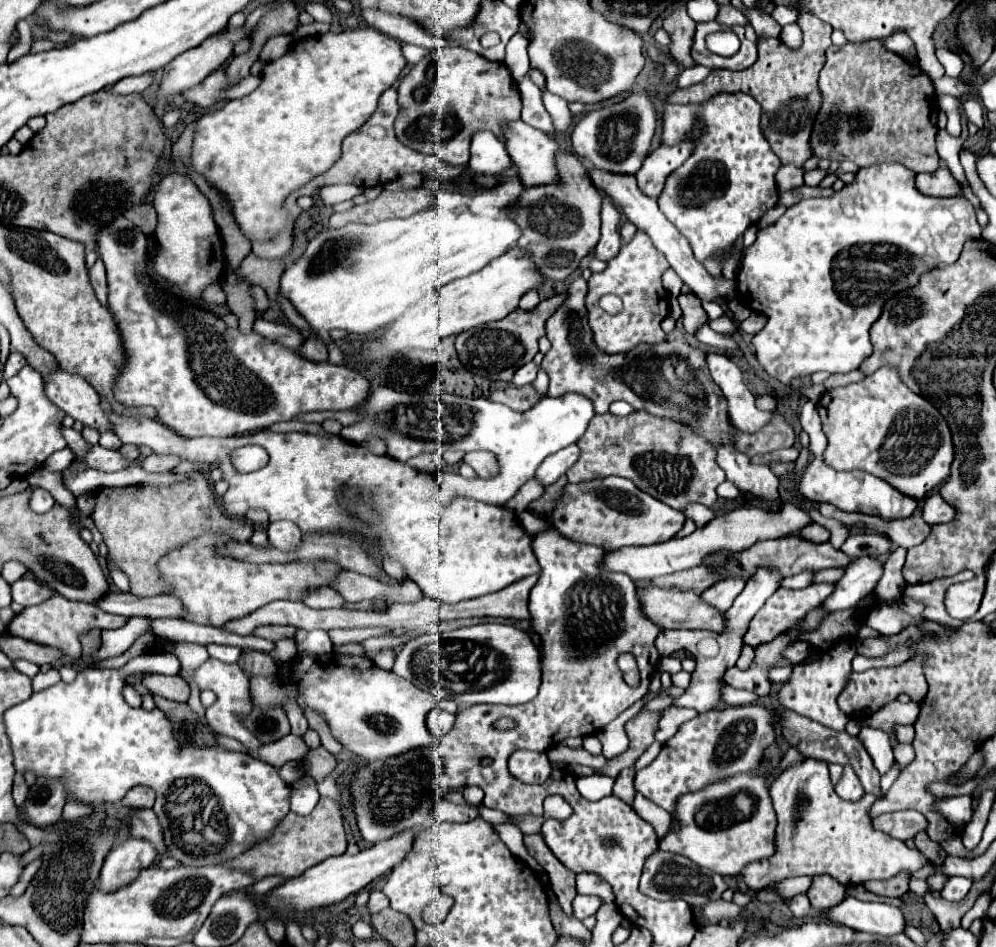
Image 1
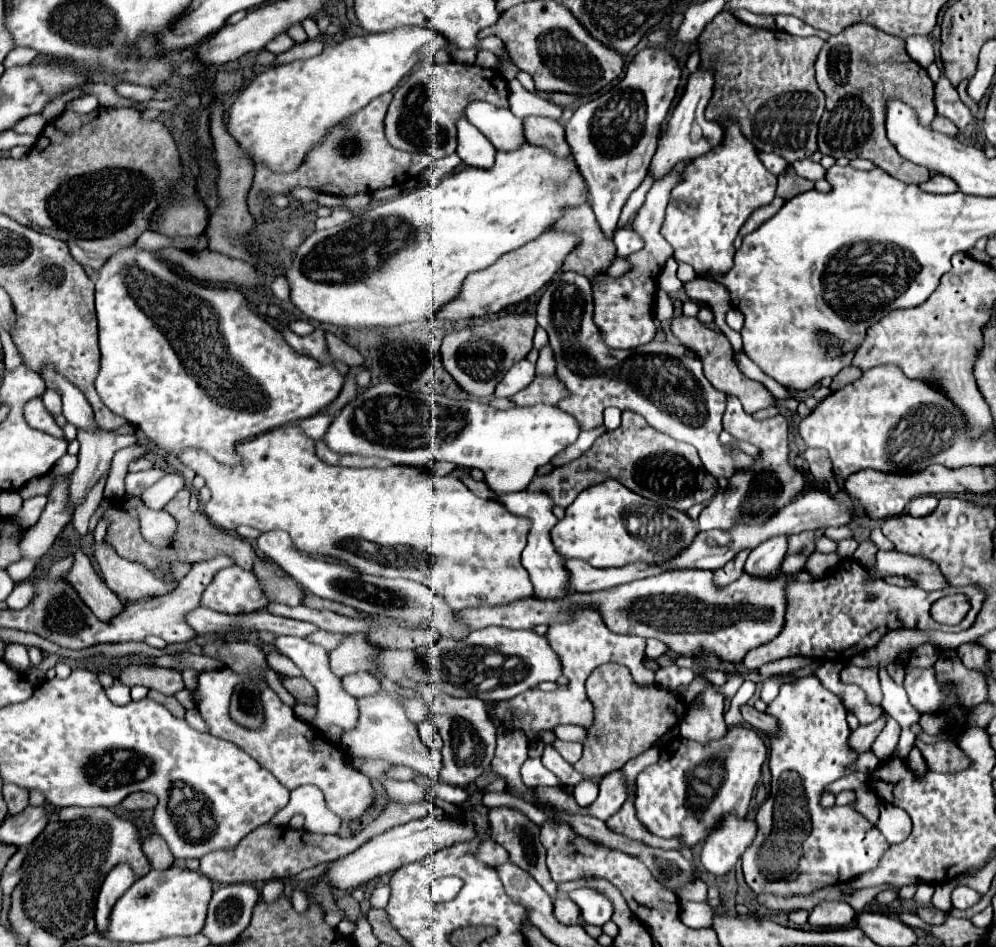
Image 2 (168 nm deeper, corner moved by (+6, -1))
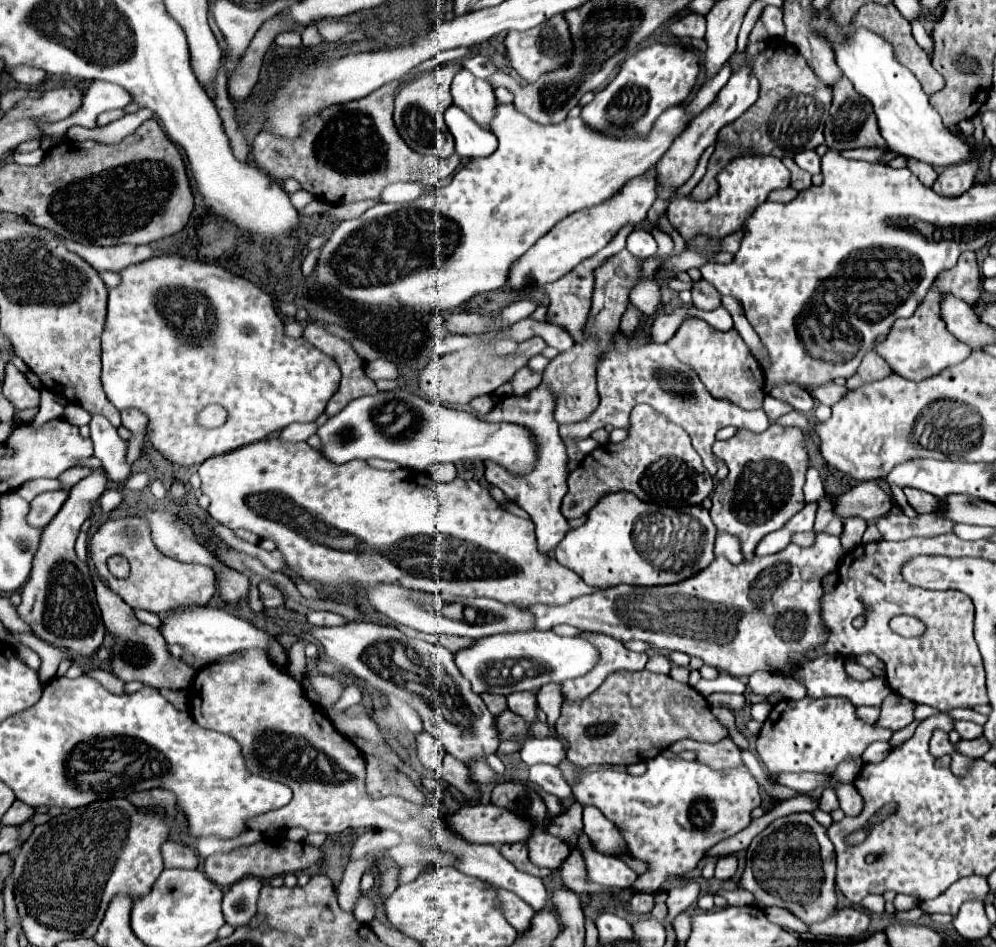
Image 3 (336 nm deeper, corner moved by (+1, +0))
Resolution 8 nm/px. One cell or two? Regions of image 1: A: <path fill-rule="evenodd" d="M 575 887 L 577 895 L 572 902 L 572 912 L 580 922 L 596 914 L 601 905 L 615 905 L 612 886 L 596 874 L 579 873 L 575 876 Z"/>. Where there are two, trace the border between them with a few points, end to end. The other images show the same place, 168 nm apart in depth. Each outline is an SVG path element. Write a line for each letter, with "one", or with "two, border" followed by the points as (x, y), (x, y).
A: two, border (577, 894), (593, 894), (600, 900), (601, 904)

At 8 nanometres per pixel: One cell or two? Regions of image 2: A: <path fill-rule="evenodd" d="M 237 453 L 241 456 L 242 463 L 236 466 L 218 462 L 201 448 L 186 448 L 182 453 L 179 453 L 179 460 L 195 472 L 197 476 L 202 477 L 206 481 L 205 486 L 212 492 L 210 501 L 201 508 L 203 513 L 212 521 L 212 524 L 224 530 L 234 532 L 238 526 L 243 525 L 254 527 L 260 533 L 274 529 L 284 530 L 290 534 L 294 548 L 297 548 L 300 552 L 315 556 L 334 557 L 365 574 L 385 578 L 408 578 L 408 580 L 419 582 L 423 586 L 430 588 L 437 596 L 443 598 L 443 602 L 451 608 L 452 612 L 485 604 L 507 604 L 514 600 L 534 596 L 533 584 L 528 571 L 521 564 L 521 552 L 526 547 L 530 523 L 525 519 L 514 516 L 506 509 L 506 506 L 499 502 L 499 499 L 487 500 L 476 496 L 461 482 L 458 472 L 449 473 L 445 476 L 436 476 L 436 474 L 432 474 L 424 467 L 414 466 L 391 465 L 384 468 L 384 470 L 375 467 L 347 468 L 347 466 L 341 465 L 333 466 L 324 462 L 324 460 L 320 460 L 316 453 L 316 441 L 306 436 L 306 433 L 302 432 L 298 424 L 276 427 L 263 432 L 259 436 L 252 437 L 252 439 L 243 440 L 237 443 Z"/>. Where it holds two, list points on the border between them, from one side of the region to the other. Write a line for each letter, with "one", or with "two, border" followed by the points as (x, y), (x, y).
A: one

